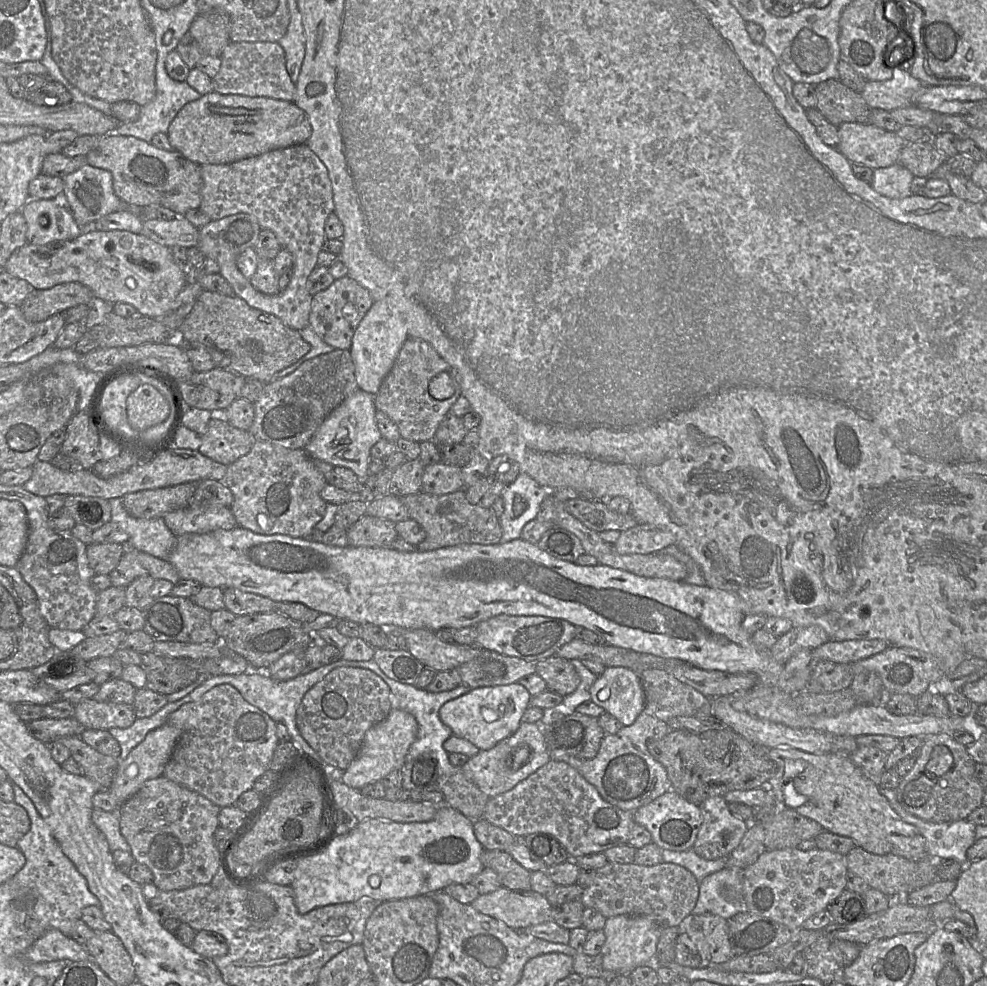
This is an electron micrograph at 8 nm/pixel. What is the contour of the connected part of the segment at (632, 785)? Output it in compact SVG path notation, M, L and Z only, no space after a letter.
M647 710L629 726L623 726L615 734L605 734L597 755L592 759L578 759L569 755L555 755L555 760L568 763L576 769L610 804L634 813L657 797L672 789L664 766L649 753L649 740L661 739L670 731L668 723L659 720Z

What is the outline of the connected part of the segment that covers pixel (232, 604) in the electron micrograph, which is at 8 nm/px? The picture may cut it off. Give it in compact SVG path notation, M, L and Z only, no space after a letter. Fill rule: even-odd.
M226 588L223 592L225 608L236 616L276 610L276 601L267 597L236 588Z

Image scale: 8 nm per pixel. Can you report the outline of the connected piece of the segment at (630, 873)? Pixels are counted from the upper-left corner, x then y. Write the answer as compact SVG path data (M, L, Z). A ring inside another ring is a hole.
M607 862L596 870L591 885L584 889L580 901L585 908L593 908L604 917L618 915L644 915L660 927L678 927L682 920L692 914L698 899L699 882L686 868L662 862L652 866L636 863Z

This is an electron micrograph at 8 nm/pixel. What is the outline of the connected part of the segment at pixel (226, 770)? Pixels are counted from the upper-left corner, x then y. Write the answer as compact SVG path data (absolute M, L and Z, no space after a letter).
M230 684L217 685L198 700L182 705L170 714L166 723L178 728L180 737L162 776L203 795L220 808L233 805L241 794L253 789L256 779L270 769L279 742L277 723L265 712L248 703Z

